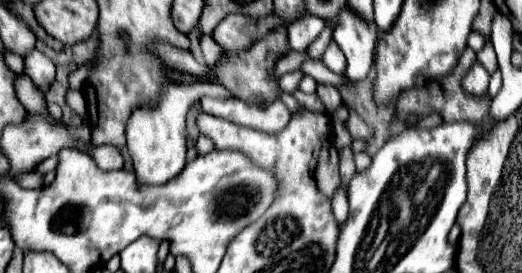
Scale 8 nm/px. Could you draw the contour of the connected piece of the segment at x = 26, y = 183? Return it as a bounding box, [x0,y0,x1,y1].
[16,173,42,189]

